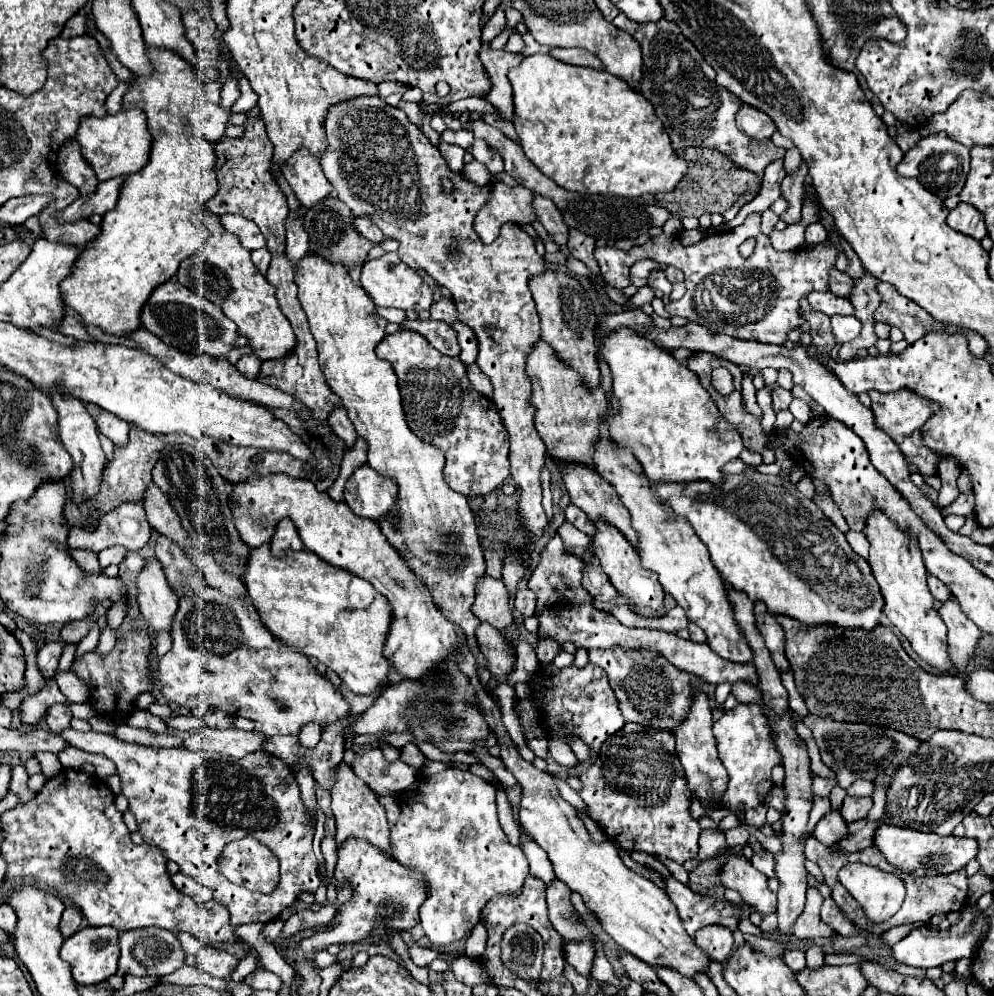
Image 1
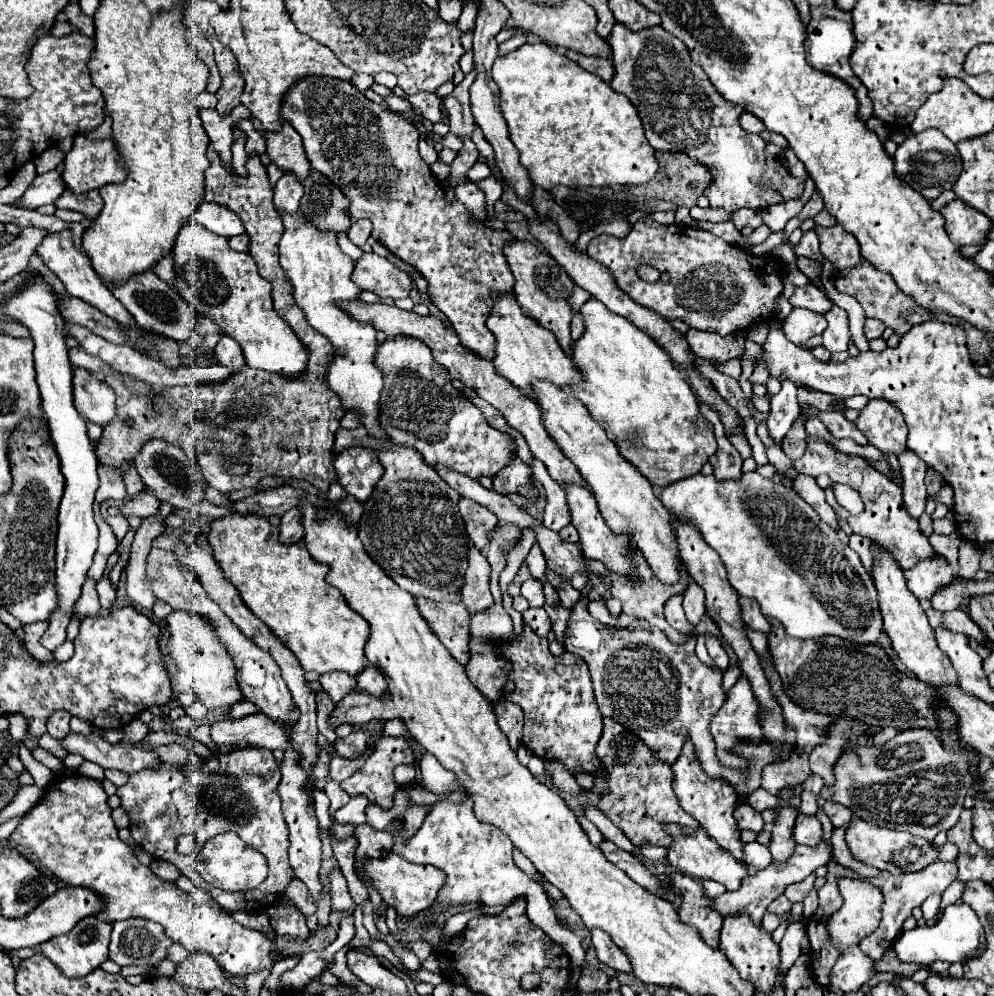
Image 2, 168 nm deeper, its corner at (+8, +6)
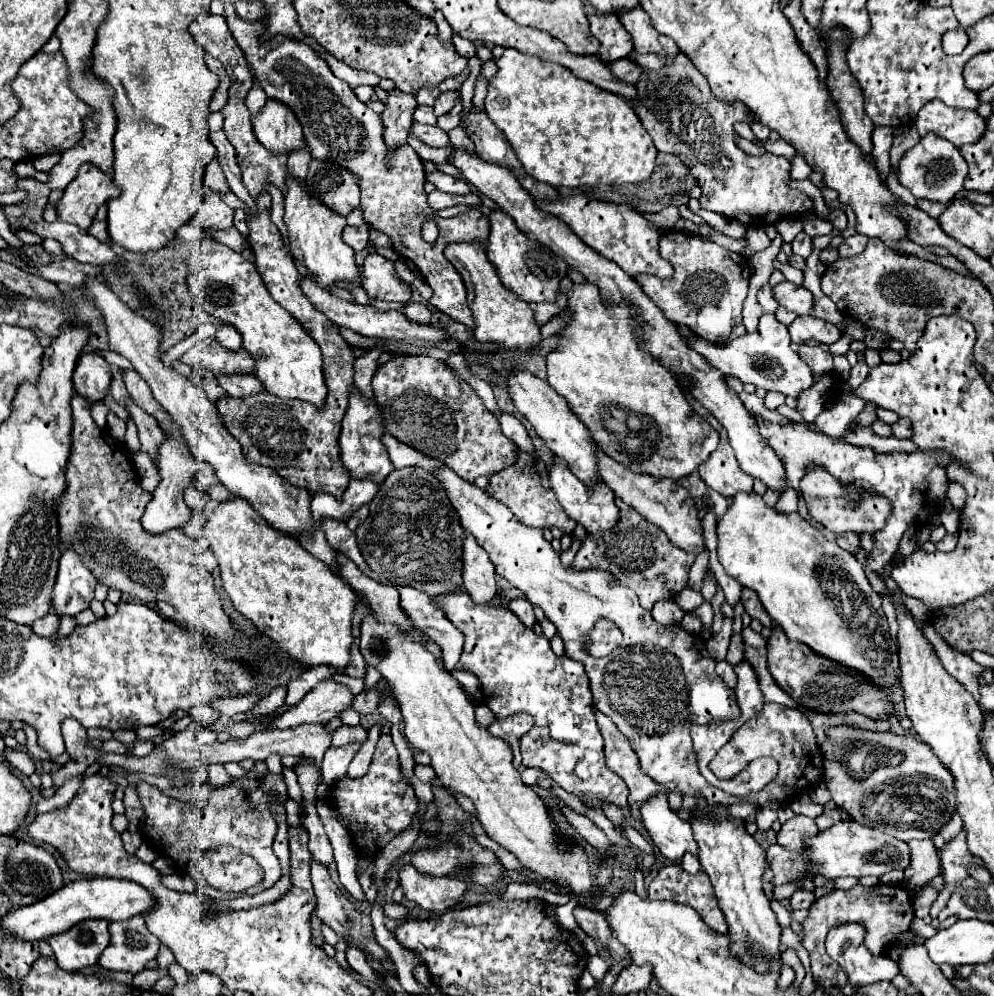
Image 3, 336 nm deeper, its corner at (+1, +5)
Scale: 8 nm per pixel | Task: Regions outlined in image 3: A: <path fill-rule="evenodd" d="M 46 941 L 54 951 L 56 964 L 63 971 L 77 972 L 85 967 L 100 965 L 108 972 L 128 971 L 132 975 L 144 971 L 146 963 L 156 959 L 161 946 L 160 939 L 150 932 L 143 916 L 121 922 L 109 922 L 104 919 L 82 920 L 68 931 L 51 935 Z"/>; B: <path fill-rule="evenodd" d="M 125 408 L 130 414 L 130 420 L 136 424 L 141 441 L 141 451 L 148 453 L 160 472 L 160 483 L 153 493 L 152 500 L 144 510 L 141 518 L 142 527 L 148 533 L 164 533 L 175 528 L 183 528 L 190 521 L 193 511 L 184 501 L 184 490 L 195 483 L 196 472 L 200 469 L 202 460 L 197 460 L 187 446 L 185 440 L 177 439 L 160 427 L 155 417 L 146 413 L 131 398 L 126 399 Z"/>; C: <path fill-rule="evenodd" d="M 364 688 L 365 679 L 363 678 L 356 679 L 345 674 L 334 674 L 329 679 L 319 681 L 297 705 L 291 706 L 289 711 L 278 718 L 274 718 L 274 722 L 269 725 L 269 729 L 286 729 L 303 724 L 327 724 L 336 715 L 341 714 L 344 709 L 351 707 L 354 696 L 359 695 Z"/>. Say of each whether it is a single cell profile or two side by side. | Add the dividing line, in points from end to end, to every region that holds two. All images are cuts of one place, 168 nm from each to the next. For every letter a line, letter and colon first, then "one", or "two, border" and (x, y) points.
A: two, border (109, 922), (107, 925), (109, 941), (99, 954), (95, 964)
B: two, border (165, 432), (157, 445), (157, 459), (155, 462)
C: two, border (330, 678), (343, 684), (355, 695)

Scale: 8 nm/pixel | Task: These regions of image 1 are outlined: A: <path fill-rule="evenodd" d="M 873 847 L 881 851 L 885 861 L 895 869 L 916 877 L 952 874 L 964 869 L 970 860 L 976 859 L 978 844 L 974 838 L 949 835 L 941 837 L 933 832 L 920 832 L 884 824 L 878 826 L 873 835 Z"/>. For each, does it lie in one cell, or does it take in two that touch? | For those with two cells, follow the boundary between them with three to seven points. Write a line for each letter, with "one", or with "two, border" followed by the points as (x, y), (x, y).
A: one

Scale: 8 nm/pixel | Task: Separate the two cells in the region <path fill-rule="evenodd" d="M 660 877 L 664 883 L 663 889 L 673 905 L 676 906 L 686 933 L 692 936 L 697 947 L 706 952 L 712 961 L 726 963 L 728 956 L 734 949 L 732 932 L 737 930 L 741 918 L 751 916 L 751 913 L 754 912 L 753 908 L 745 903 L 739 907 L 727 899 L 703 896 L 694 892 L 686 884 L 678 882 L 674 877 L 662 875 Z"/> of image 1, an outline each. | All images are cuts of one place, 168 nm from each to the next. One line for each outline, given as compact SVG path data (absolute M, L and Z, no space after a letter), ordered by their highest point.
M660 875L664 891L676 906L686 933L694 936L697 930L709 925L720 925L730 932L737 930L741 918L751 916L751 906L743 903L740 907L727 899L703 896L686 884L671 876Z
M720 925L705 926L697 930L692 938L697 947L706 952L715 962L726 963L734 949L732 932Z

